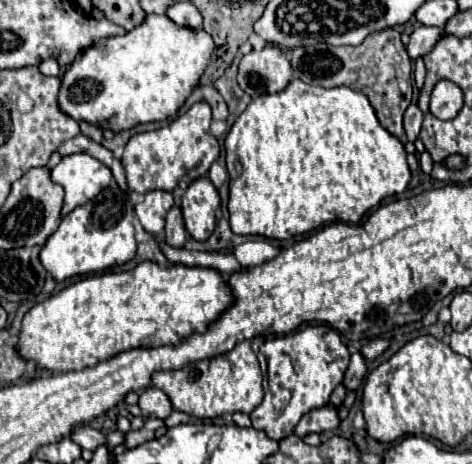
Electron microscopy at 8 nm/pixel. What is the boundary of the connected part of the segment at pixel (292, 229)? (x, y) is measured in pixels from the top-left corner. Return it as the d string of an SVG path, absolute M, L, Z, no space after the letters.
M291 80L289 86L285 90L281 90L279 94L261 94L257 98L251 100L251 104L241 112L241 116L235 120L235 124L231 126L229 134L225 138L225 160L227 160L227 170L229 170L229 224L231 230L235 234L253 234L253 236L267 236L267 238L275 238L275 240L285 240L291 238L295 234L305 234L311 232L315 228L321 228L325 224L331 222L345 222L345 224L357 224L371 208L379 206L385 198L395 196L405 192L409 180L411 180L411 172L407 166L407 154L403 150L403 144L391 136L379 122L377 116L367 100L365 94L351 90L347 86L337 86L337 88L321 88L321 86L313 86L313 84L305 84L303 80Z

